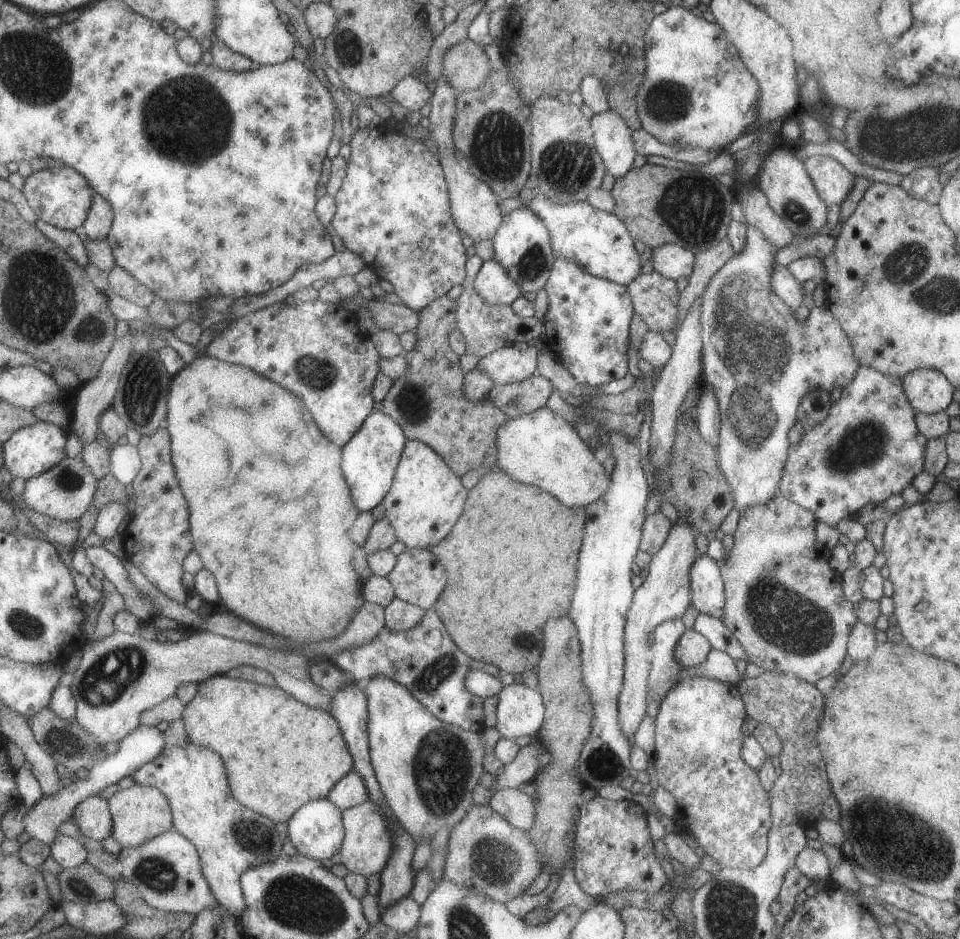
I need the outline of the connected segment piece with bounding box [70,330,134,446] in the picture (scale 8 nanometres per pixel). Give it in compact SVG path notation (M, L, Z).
M128 330L120 339L115 339L111 350L101 363L101 368L96 374L96 377L92 378L88 383L84 383L78 389L76 402L72 410L73 422L70 429L75 431L76 435L79 435L84 440L84 446L96 440L98 418L104 410L107 410L111 406L114 394L117 390L118 378L131 352L131 334L133 333L133 330Z

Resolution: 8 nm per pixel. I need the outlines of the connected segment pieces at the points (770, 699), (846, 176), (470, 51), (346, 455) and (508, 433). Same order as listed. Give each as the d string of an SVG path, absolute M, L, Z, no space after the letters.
M761 671L753 678L746 677L736 687L744 702L744 713L755 722L765 723L775 729L782 742L778 754L781 773L774 780L774 786L768 792L772 806L772 826L798 824L802 828L814 828L817 818L826 818L838 822L840 808L832 793L826 766L816 741L818 724L823 723L825 696L814 684L797 678L793 674Z
M812 155L807 157L803 162L807 174L819 195L819 198L827 205L840 204L851 190L854 174L849 173L837 160L828 155Z
M469 38L442 54L441 77L457 93L479 88L490 72L489 58L482 46Z
M382 410L369 414L359 430L342 446L340 469L359 511L371 509L387 494L406 438L399 425Z
M541 407L533 412L519 415L517 418L507 419L496 430L496 465L503 469L509 478L533 484L545 490L547 494L555 496L561 504L573 507L586 507L597 500L605 492L610 483L610 476L603 471L590 448L581 441L572 426L558 414L547 407Z

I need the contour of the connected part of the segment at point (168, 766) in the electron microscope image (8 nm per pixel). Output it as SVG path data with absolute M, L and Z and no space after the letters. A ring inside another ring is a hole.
M185 741L181 746L162 748L152 761L142 764L130 776L135 785L147 784L165 795L172 814L172 828L194 844L199 855L202 875L217 904L236 919L239 918L244 909L243 895L238 881L239 875L249 867L275 860L288 850L287 844L283 843L275 832L275 823L235 802L235 798L229 794L228 778L221 757L214 750L193 744L191 741Z

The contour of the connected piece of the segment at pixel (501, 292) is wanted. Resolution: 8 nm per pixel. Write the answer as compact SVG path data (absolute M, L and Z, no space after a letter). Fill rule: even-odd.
M493 259L483 261L471 285L490 305L510 305L520 295L520 288Z

